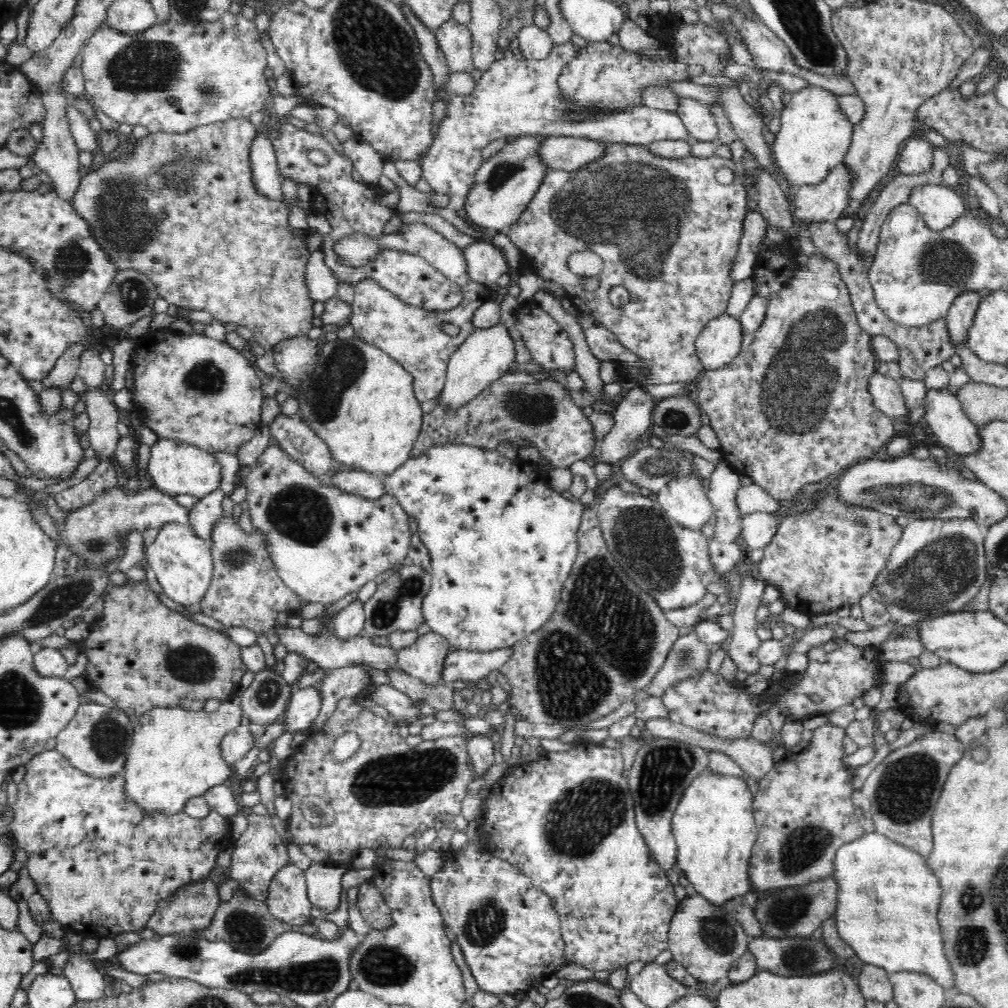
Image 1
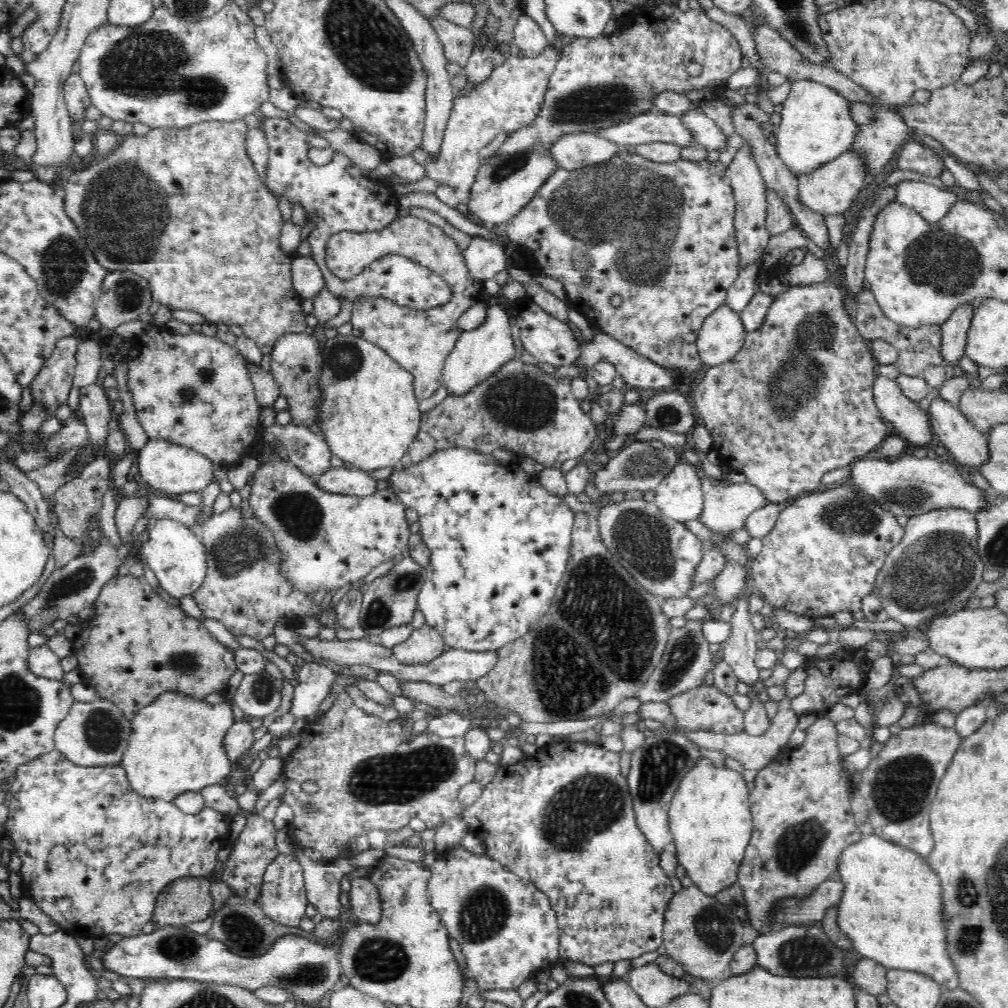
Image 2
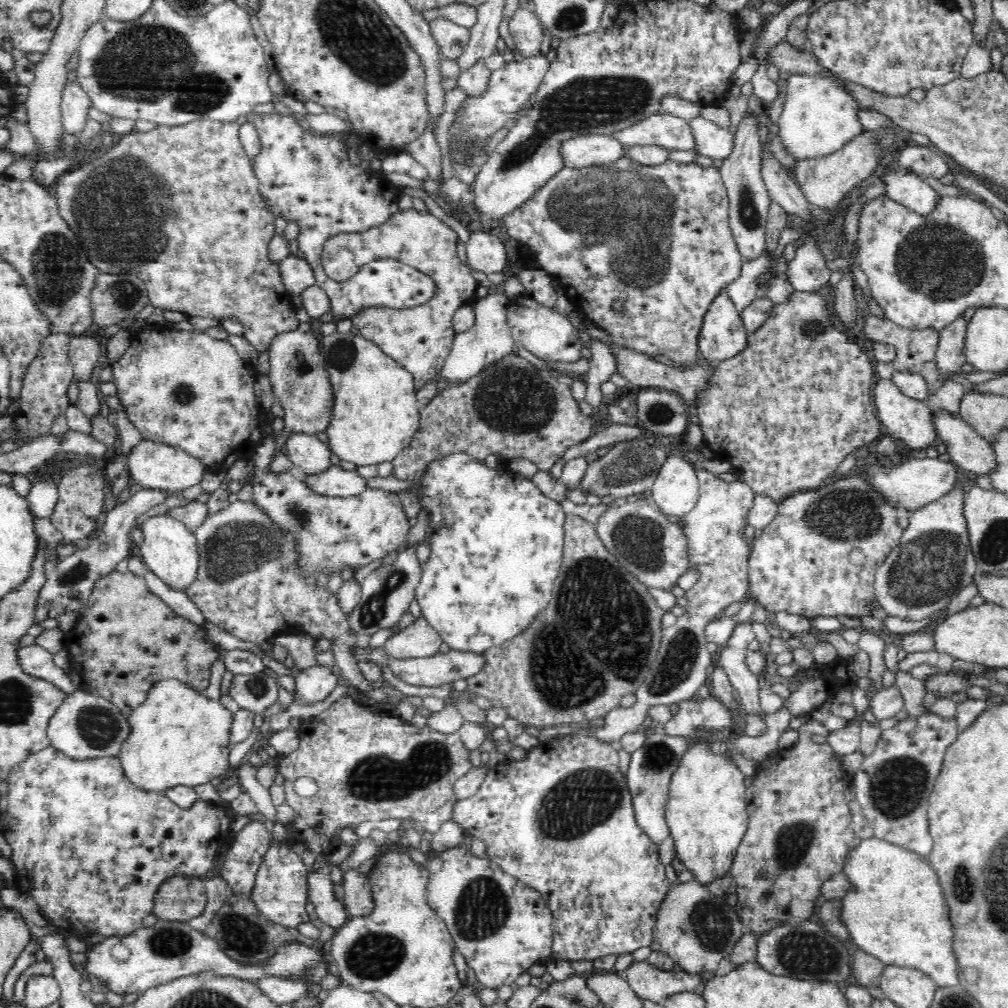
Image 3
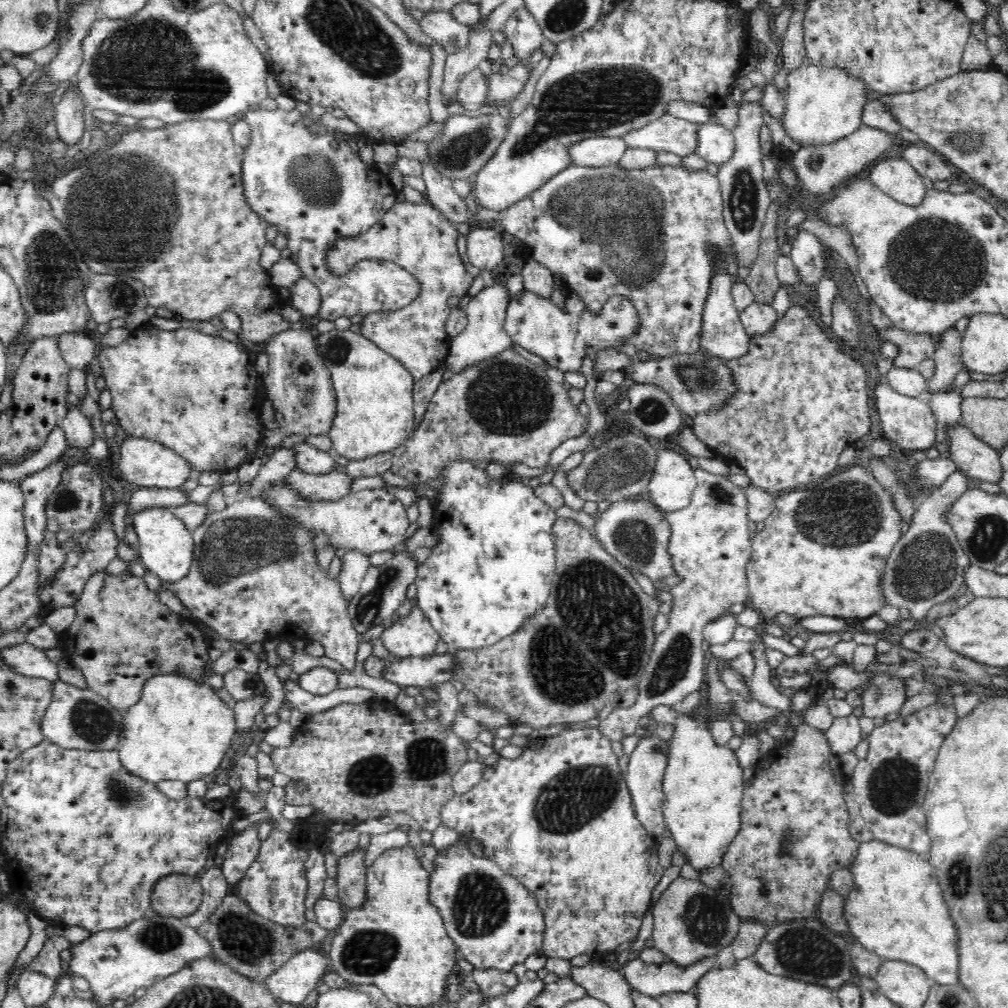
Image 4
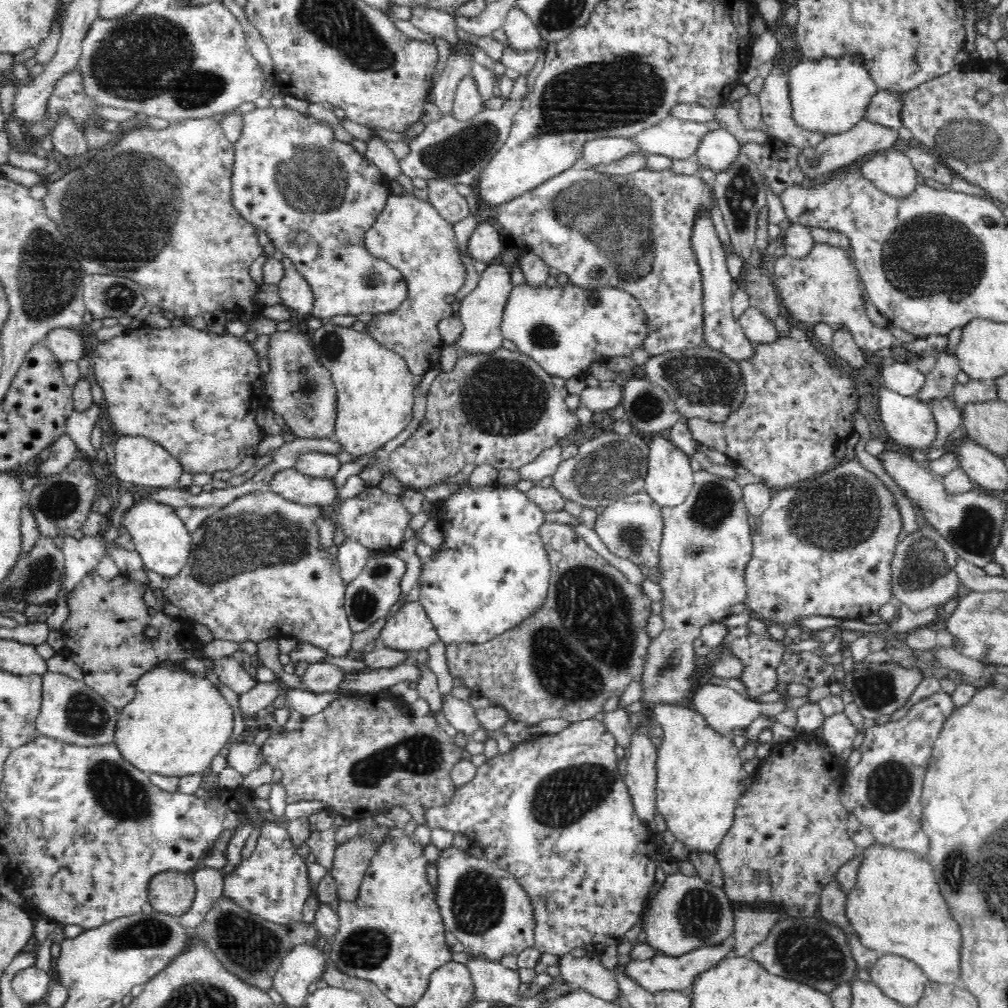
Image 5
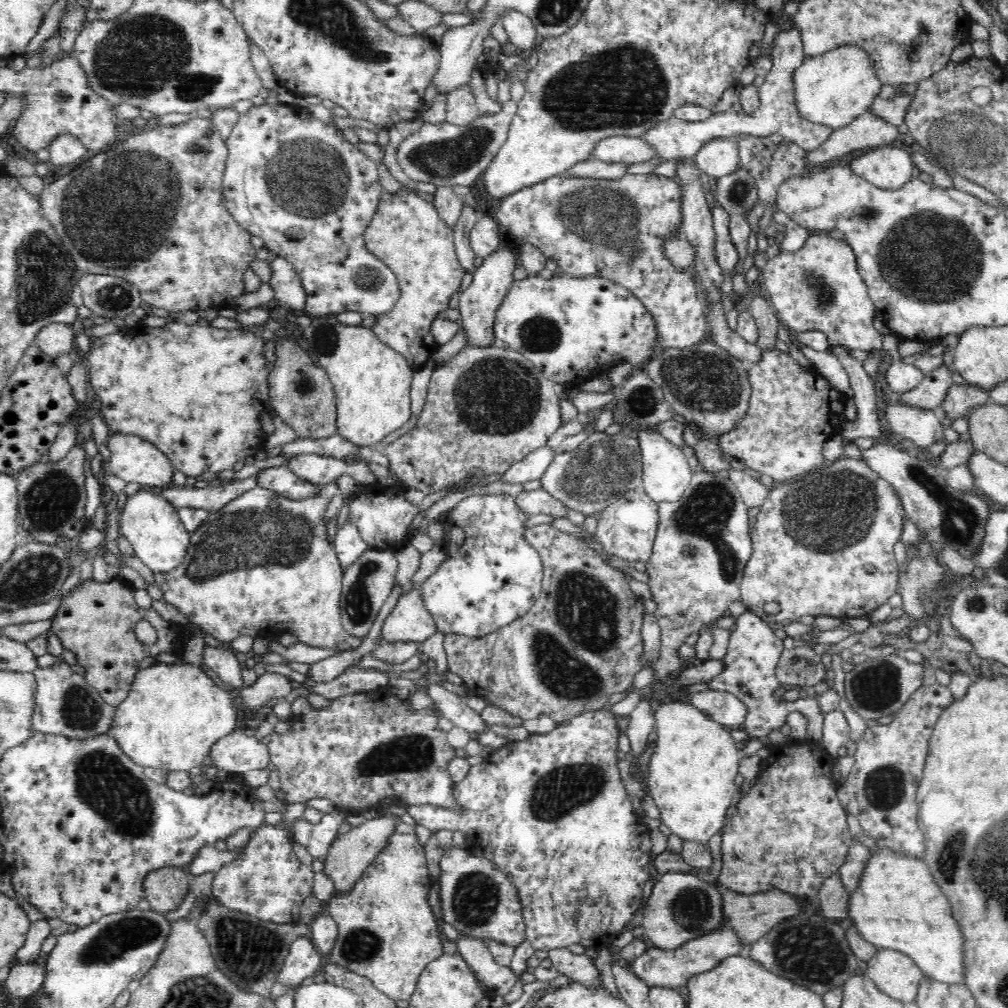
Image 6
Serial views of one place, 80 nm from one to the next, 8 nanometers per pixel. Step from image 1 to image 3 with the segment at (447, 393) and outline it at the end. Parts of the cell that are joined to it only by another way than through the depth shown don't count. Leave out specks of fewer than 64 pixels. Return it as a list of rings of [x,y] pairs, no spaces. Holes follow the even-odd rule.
[[[495,287],[489,290],[484,298],[476,298],[470,304],[473,312],[473,323],[464,332],[455,333],[450,352],[446,354],[445,363],[439,374],[440,379],[447,380],[449,383],[463,381],[474,376],[487,364],[519,350],[506,322],[510,301],[502,287]]]

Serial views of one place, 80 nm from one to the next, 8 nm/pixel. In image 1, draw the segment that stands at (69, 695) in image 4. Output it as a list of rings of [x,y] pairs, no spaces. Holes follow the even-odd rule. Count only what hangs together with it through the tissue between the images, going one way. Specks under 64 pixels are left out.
[[[99,703],[79,705],[74,718],[58,733],[55,750],[74,768],[91,777],[111,778],[122,772],[127,753],[131,750],[134,723],[121,709],[112,709]]]

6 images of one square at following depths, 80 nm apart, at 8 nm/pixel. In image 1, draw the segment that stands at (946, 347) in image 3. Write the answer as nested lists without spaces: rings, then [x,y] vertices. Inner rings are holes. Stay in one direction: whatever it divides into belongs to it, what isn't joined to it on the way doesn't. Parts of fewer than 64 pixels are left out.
[[[973,288],[960,292],[946,313],[946,324],[949,328],[951,342],[954,342],[955,346],[960,346],[967,340],[969,328],[982,298],[979,292],[980,290]]]

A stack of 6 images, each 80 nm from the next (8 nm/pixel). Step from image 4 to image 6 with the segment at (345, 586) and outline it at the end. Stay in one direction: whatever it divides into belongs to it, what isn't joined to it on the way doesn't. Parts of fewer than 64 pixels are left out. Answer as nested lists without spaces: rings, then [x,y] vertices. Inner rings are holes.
[[[346,520],[334,536],[334,547],[338,560],[344,568],[356,560],[360,554],[368,550],[366,542],[362,539],[358,527],[351,520]]]

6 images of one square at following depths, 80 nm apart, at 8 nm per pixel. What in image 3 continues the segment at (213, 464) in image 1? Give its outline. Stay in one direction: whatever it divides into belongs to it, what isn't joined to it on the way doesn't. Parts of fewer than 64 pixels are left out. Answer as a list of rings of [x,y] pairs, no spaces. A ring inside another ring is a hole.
[[[146,439],[140,440],[134,448],[130,448],[126,466],[128,466],[127,472],[130,473],[131,483],[169,492],[184,491],[200,484],[202,476],[208,471],[199,460],[188,456],[183,450]]]

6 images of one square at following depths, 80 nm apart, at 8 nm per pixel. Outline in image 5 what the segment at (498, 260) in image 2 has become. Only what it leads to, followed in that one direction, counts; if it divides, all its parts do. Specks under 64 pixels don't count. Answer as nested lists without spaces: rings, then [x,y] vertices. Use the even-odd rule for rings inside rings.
[[[494,220],[480,222],[476,225],[468,240],[468,251],[474,261],[488,264],[500,256],[503,240],[499,230],[500,228]]]

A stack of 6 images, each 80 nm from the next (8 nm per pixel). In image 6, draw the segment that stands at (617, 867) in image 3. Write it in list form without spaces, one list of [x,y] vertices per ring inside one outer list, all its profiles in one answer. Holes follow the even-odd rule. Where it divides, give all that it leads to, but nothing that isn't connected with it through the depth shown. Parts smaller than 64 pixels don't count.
[[[606,704],[597,709],[585,709],[584,712],[568,717],[559,722],[558,726],[548,734],[531,734],[522,741],[508,741],[502,748],[493,750],[489,758],[486,758],[481,764],[470,765],[462,780],[453,782],[453,797],[459,804],[459,809],[436,807],[430,804],[406,806],[406,812],[416,820],[417,824],[426,826],[432,833],[436,830],[450,830],[452,832],[460,830],[465,834],[470,834],[470,836],[476,836],[476,842],[478,842],[483,856],[491,860],[497,869],[510,877],[512,886],[514,886],[519,898],[519,912],[522,915],[526,939],[536,951],[553,952],[556,949],[568,949],[574,943],[602,951],[606,944],[610,944],[616,934],[625,930],[624,926],[630,922],[634,912],[640,906],[642,888],[649,880],[651,838],[648,829],[650,823],[635,815],[631,798],[619,775],[617,764],[620,730],[616,717],[617,715],[612,711],[611,705]]]

